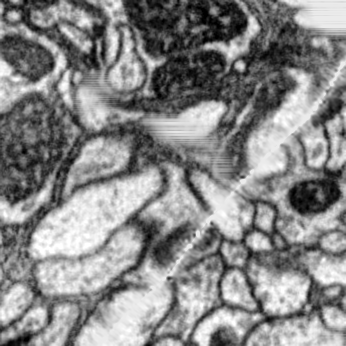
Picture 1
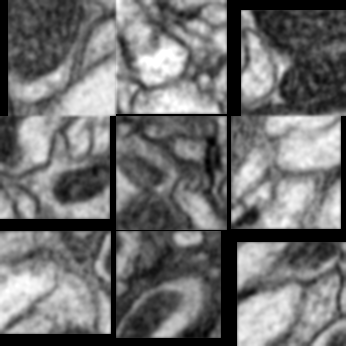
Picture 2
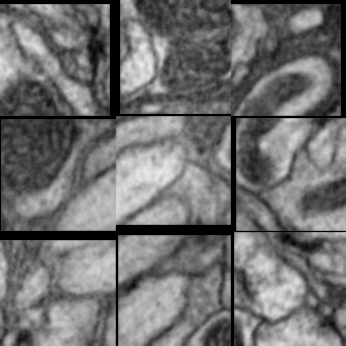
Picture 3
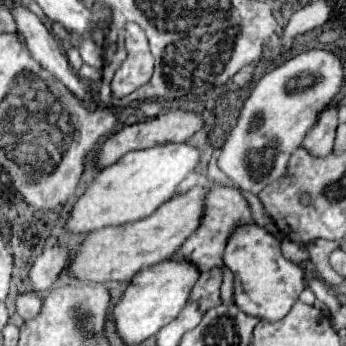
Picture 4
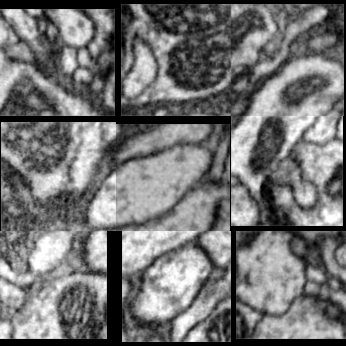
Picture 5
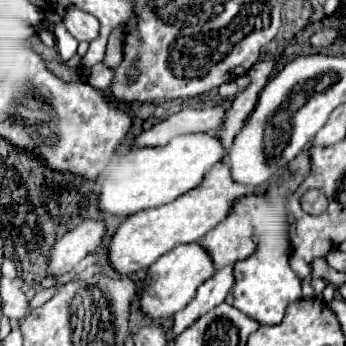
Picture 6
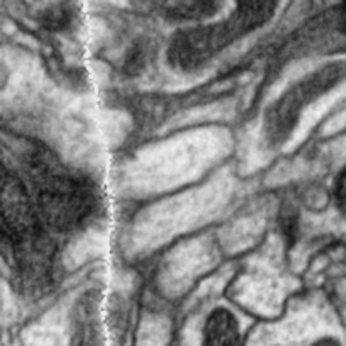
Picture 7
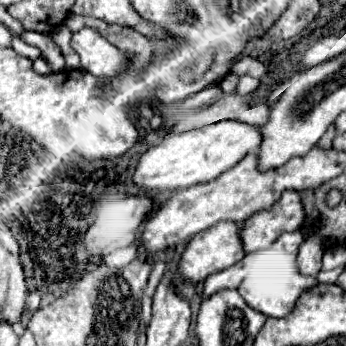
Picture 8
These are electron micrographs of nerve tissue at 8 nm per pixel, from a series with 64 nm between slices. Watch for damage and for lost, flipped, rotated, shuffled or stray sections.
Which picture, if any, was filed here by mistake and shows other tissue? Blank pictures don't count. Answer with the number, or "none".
none

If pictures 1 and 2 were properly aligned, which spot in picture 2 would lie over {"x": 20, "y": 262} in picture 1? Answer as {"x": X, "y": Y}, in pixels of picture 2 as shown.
{"x": 249, "y": 141}

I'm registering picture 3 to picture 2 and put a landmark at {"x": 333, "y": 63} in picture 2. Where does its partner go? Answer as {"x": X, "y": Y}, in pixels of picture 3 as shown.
{"x": 213, "y": 51}

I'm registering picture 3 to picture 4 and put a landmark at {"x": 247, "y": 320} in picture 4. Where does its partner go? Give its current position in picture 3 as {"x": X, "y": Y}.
{"x": 250, "y": 321}

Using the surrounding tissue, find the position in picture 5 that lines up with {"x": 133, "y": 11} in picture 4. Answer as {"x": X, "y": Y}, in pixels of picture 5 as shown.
{"x": 138, "y": 15}

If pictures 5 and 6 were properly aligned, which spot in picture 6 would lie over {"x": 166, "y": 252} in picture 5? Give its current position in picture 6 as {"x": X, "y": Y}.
{"x": 160, "y": 256}

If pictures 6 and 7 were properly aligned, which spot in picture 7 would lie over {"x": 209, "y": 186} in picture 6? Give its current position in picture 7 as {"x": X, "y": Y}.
{"x": 209, "y": 180}

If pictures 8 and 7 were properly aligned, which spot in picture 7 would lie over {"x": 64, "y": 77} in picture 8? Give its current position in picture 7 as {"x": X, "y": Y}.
{"x": 80, "y": 75}

